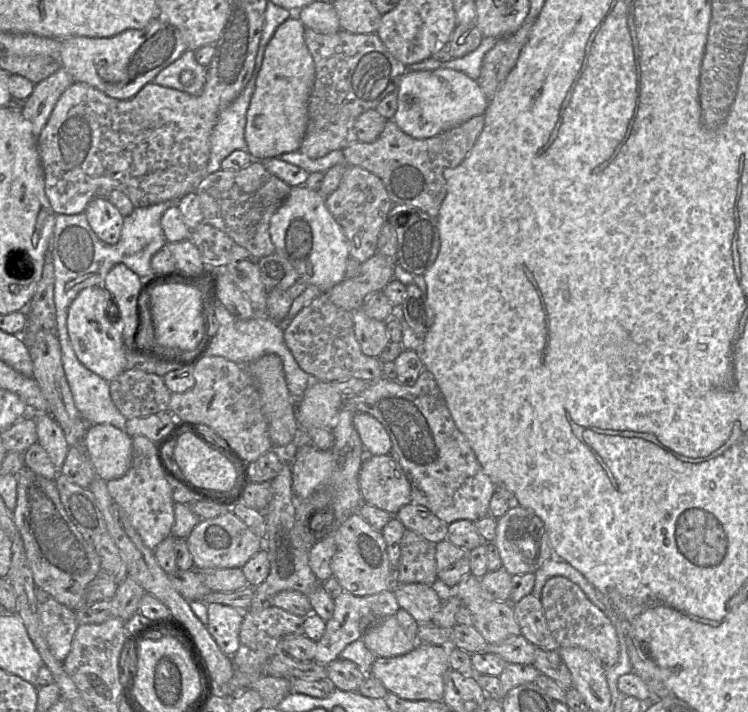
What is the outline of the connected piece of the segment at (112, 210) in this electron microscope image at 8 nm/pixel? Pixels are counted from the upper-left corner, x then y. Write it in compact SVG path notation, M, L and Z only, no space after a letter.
M94 198L84 213L89 226L101 241L111 245L119 241L124 217L107 198Z

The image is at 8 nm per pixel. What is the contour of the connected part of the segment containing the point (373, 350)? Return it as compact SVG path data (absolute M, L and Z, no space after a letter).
M362 307L350 311L354 322L354 333L361 351L370 357L379 357L390 342L386 322L367 316Z

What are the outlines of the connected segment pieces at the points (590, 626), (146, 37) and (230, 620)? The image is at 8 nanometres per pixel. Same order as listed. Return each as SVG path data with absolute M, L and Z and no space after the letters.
M564 576L551 577L542 589L540 600L548 628L560 647L588 650L602 661L604 667L618 661L619 640L614 625L577 584Z
M157 17L143 29L129 29L113 37L63 39L60 61L76 83L92 86L118 100L129 100L186 50L180 31Z
M208 603L207 629L221 651L229 657L239 648L239 632L244 611L221 603Z

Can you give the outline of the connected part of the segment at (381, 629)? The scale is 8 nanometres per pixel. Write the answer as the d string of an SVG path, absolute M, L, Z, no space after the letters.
M395 616L371 626L361 639L376 658L407 654L419 643L418 639L408 637Z

